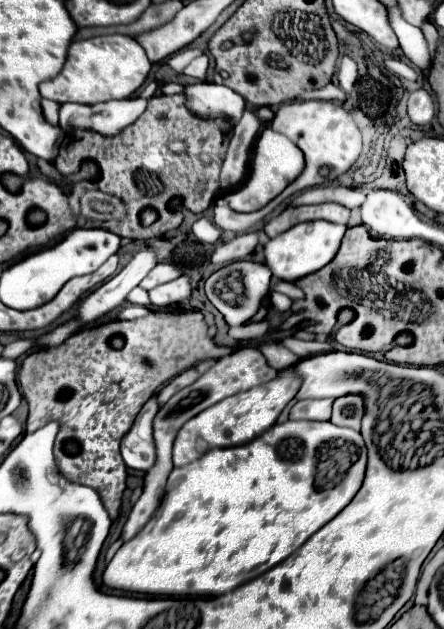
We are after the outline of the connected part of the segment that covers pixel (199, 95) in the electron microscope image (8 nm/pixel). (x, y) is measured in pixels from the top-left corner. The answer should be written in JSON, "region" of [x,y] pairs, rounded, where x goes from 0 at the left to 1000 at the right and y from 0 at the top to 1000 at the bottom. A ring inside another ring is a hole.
{"region":[[[486,132],[423,135],[414,151],[423,173],[450,186],[518,186],[536,192],[554,170],[554,161],[532,145]]]}

